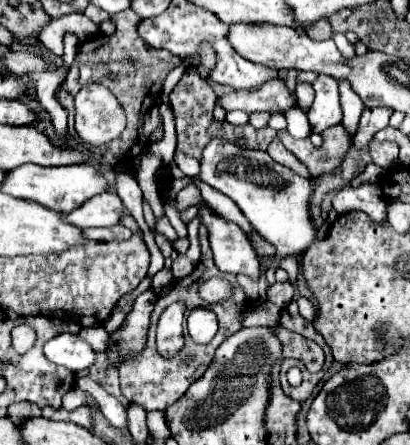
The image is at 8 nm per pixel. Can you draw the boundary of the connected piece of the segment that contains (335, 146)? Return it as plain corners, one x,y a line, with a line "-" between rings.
340,124
326,130
326,138
320,148
316,148
308,138
294,140
286,130
278,132
278,138
292,154
298,156
298,160
302,164
308,166
308,170
314,178
324,176
324,174
332,174
344,162
348,150
352,146
350,134

